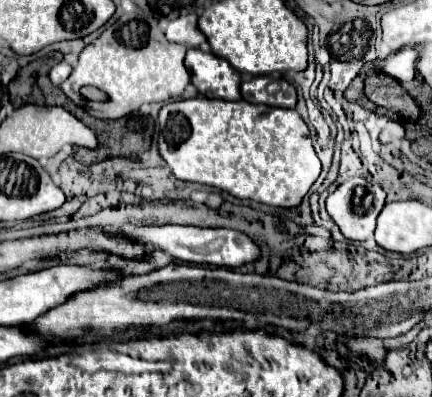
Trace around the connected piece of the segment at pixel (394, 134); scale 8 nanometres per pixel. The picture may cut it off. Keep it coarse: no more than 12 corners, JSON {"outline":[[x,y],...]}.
{"outline":[[389,121],[379,141],[399,143],[405,129],[397,121]]}

